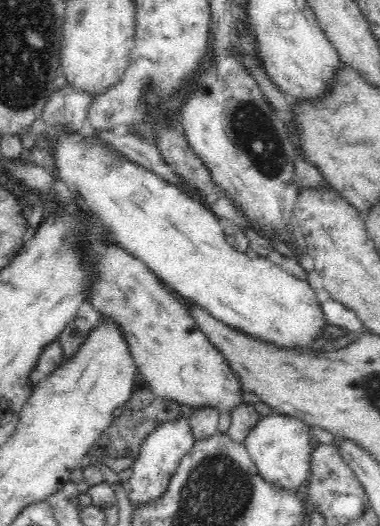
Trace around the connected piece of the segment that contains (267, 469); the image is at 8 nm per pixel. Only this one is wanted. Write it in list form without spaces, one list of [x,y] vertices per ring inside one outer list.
[[[273,410],[271,415],[261,416],[257,419],[257,423],[253,425],[253,429],[249,429],[249,433],[245,436],[242,444],[265,481],[296,492],[299,487],[305,485],[305,477],[309,475],[309,457],[311,457],[312,449],[309,444],[310,435],[309,426],[305,425],[300,419]]]

